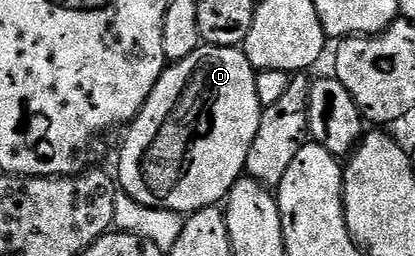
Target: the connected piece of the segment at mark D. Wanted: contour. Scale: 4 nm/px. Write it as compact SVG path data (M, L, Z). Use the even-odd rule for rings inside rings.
M199 46L198 50L193 51L188 57L171 62L167 66L160 81L156 81L156 89L152 89L148 101L142 106L134 122L125 128L126 140L122 143L122 152L118 155L118 171L116 170L116 182L119 188L126 191L128 197L132 197L132 201L136 201L140 205L148 205L152 209L168 209L183 217L205 207L221 204L229 195L234 182L243 178L248 149L252 149L252 140L256 138L256 129L260 129L260 117L263 110L260 105L260 97L256 97L256 72L246 54L237 47Z

